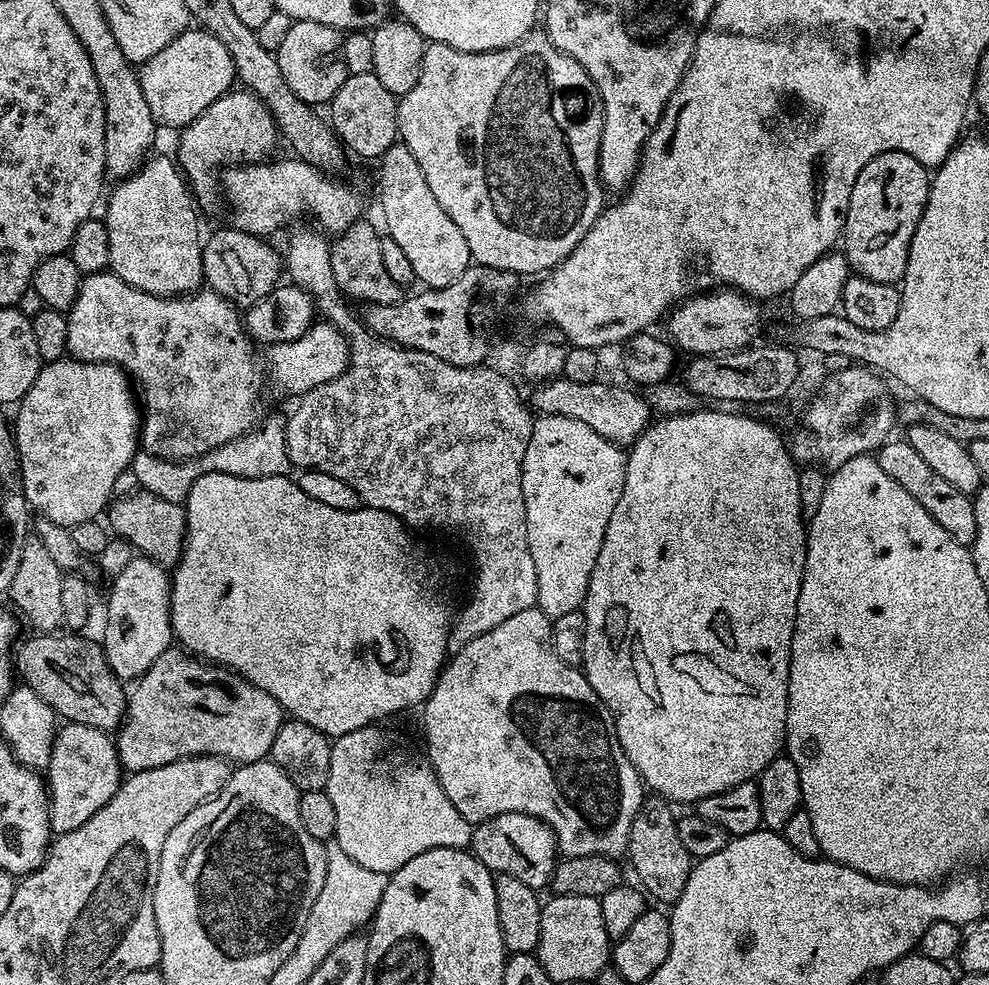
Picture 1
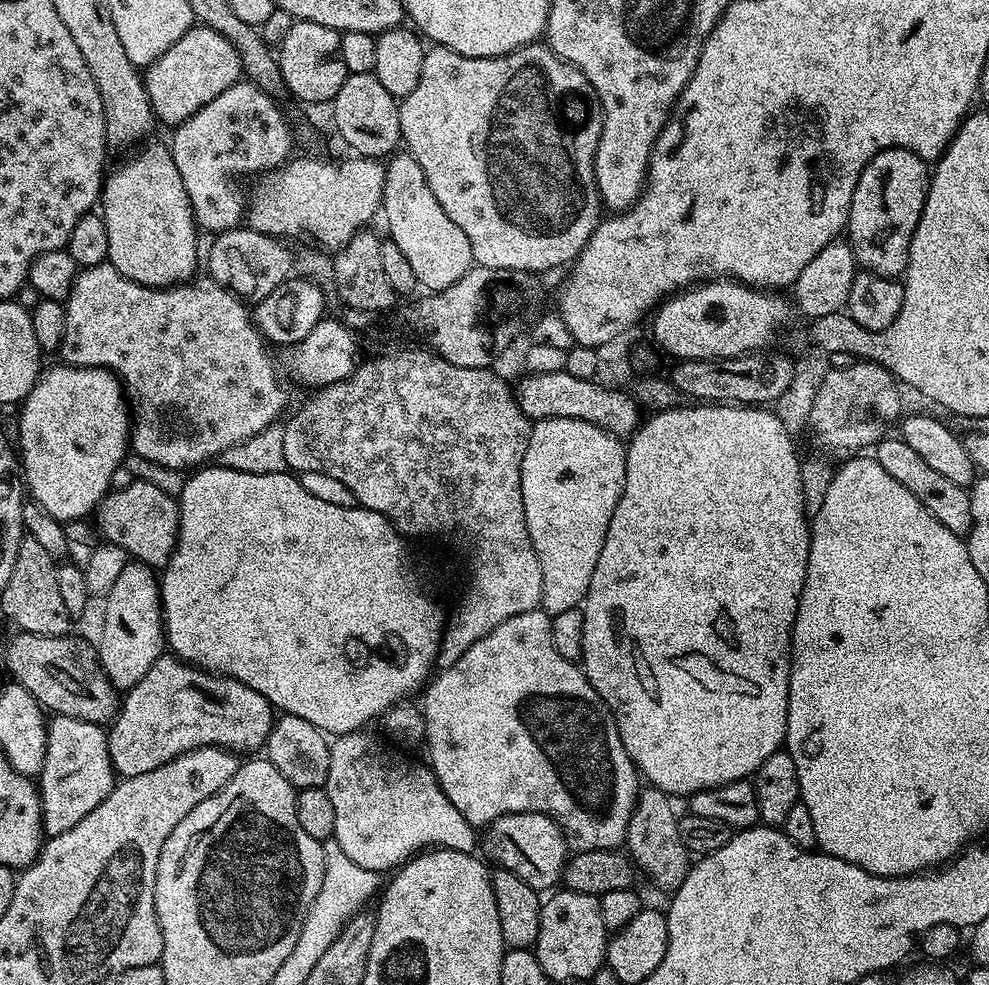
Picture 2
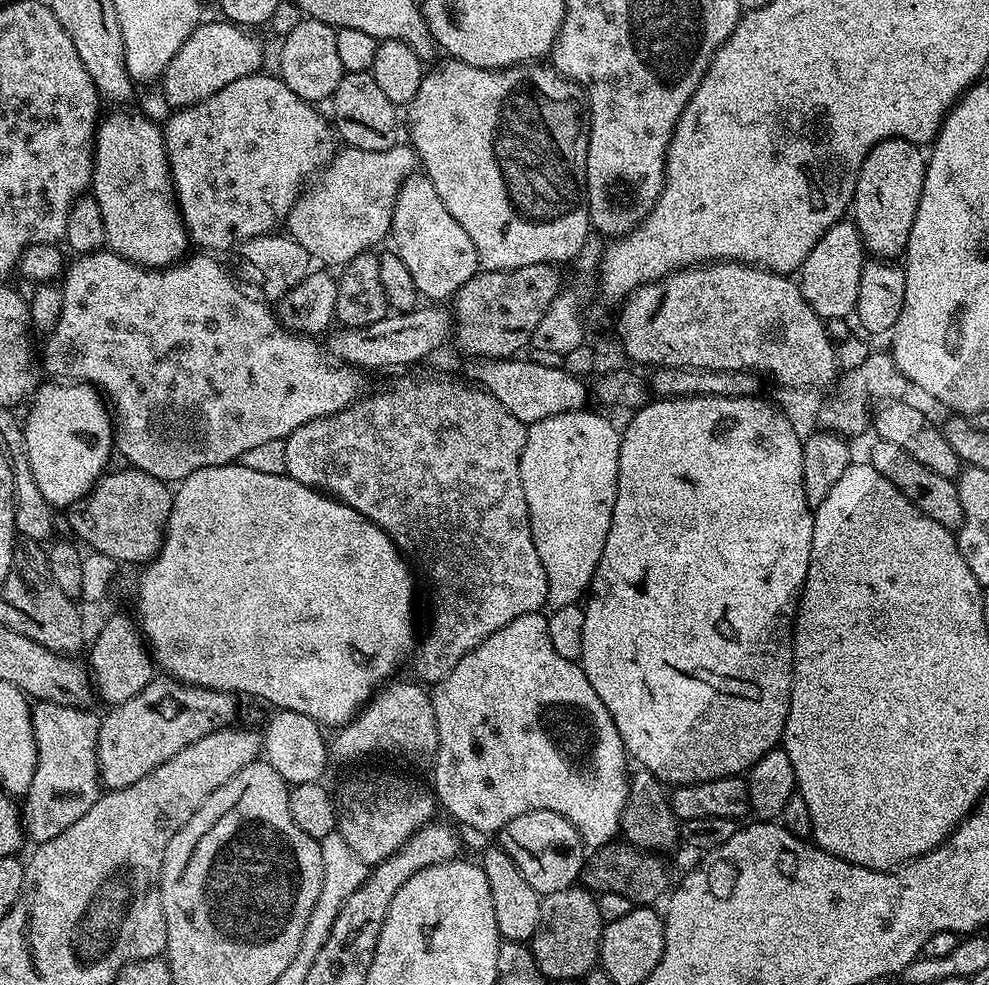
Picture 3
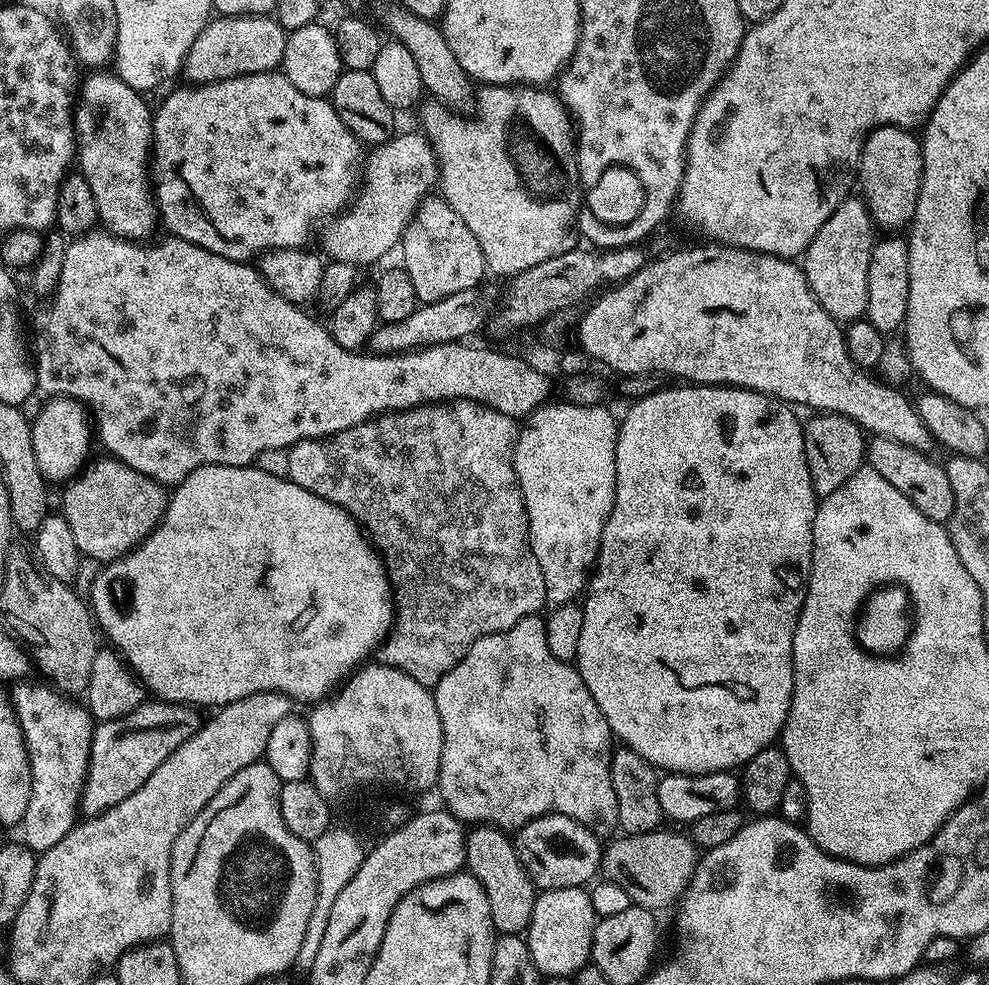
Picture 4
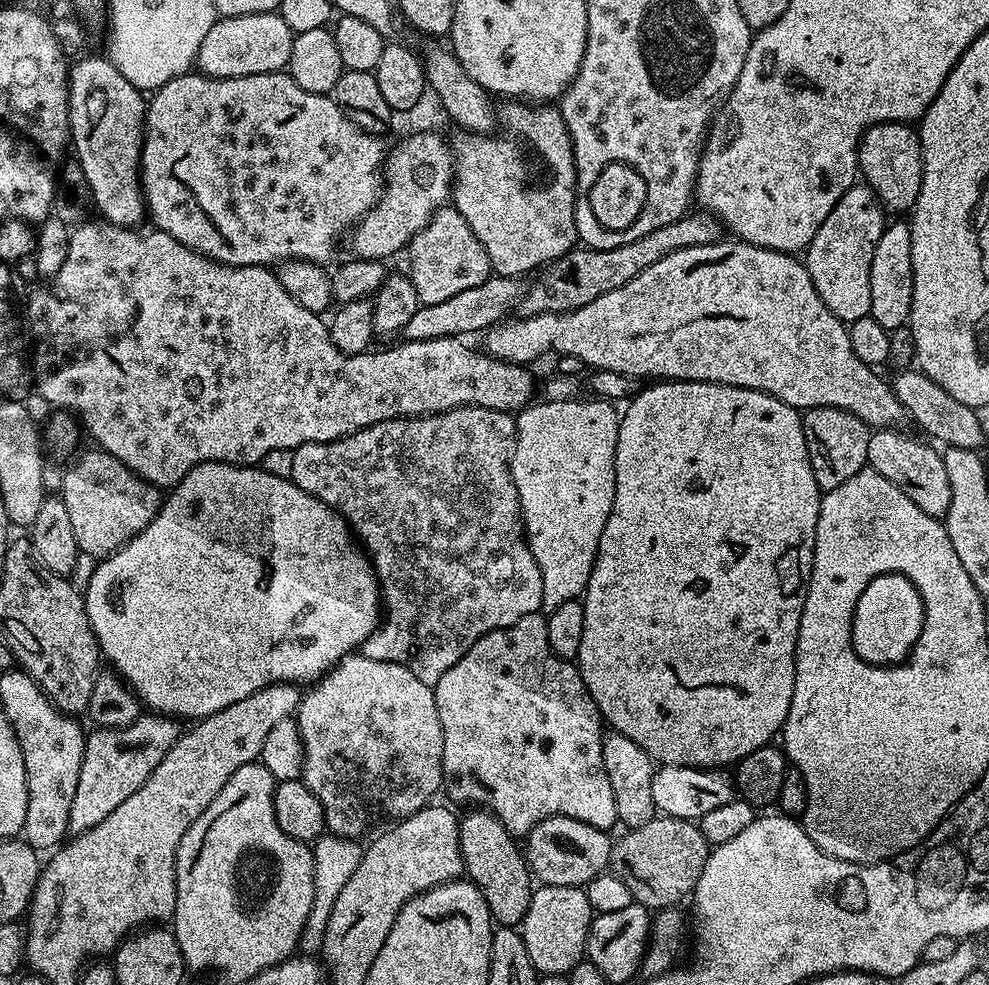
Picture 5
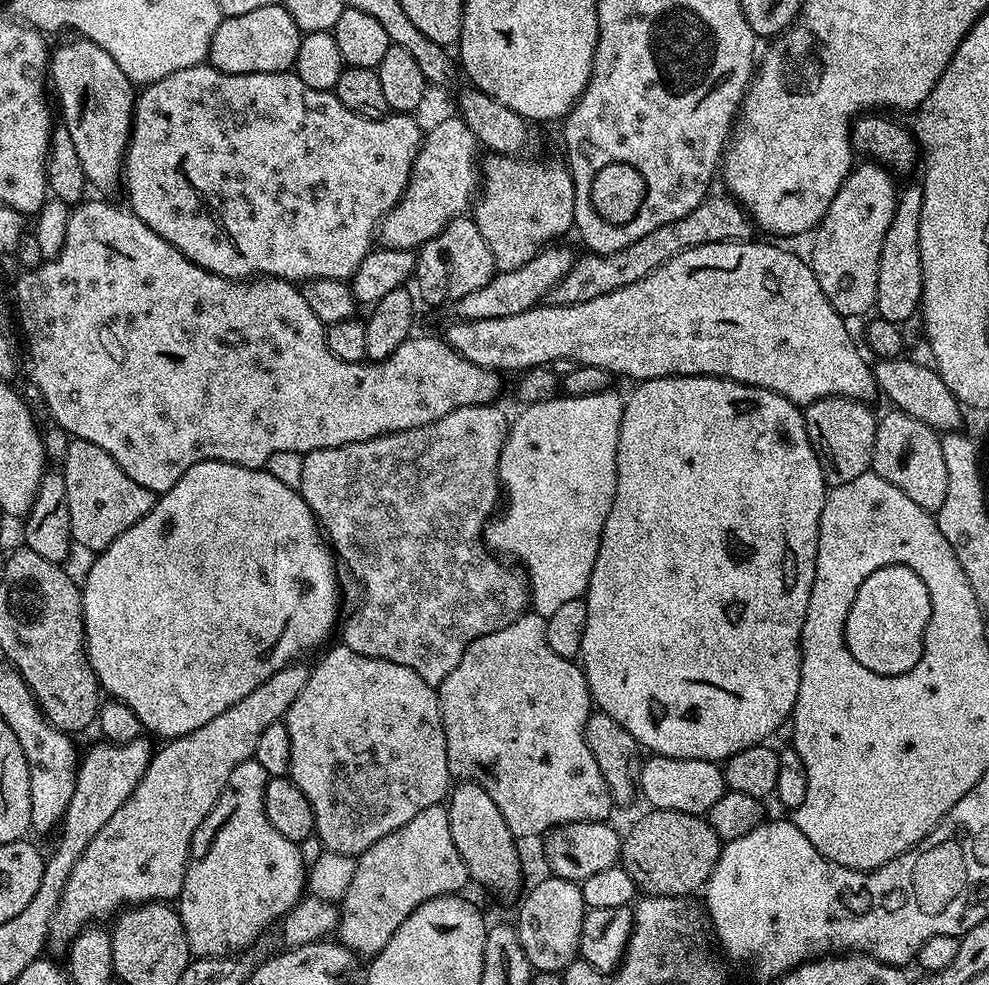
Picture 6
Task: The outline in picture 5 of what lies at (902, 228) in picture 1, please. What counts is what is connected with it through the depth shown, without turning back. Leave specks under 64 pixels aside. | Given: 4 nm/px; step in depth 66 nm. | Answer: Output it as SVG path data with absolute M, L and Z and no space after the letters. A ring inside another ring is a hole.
M904 122L875 124L873 128L864 131L864 137L860 140L859 175L863 183L872 189L872 193L880 201L881 208L888 214L911 213L922 186L924 155L920 149L920 138L913 129L911 132L908 128L911 127Z

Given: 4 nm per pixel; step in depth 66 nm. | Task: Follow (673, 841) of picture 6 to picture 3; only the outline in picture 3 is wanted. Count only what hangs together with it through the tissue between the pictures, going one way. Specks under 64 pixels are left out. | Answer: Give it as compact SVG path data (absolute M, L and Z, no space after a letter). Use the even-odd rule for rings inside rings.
M627 842L604 844L585 859L582 884L596 894L613 892L630 898L633 905L652 906L657 903L655 900L660 895L663 897L670 888L668 868L660 860L663 859L659 855L645 852L635 844Z

